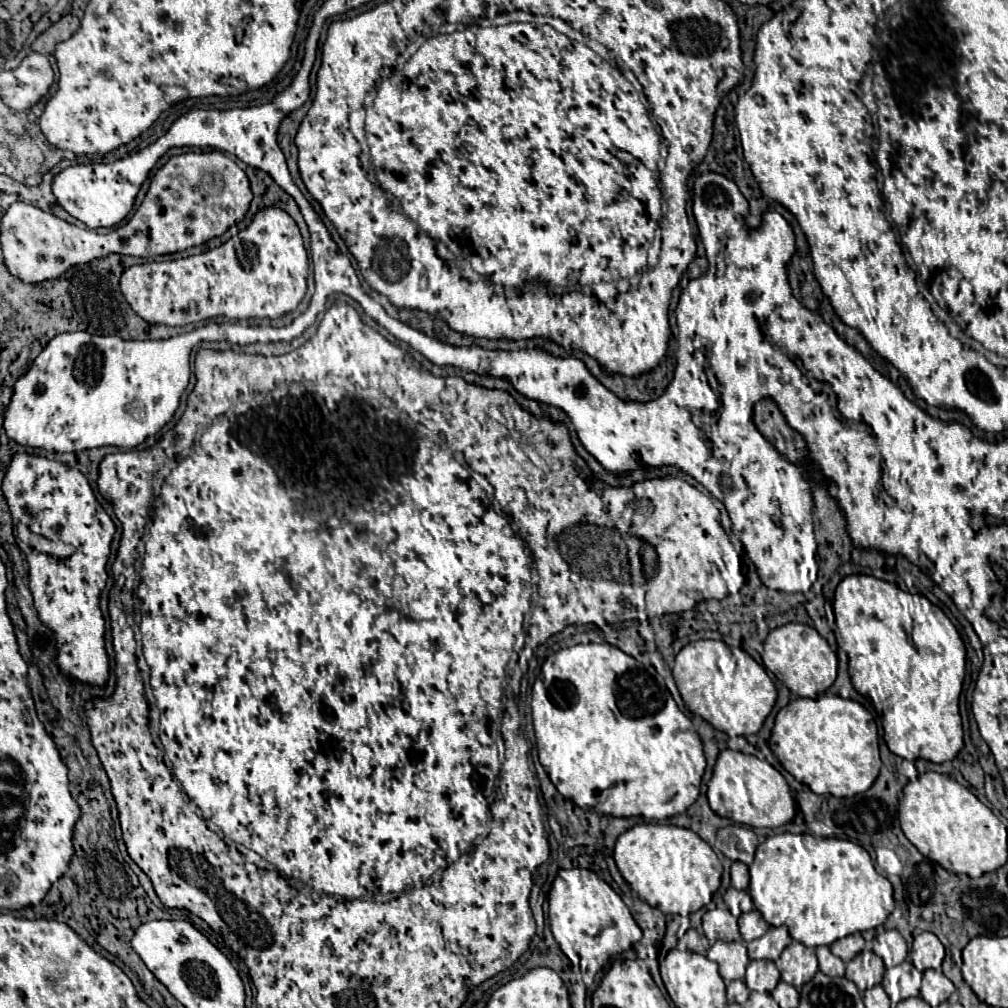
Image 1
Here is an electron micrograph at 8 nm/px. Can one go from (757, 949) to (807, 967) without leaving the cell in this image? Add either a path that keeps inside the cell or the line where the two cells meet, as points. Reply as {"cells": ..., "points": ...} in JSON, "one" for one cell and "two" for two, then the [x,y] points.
{"cells":"two","points":[[776,962],[779,960],[781,953],[789,945],[791,945],[791,943],[794,940]]}

